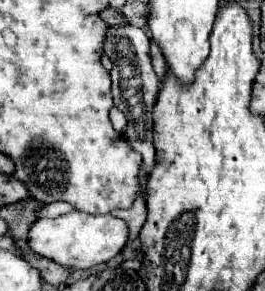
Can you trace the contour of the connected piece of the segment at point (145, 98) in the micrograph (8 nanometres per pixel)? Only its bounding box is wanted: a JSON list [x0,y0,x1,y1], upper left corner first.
[105,25,159,183]

